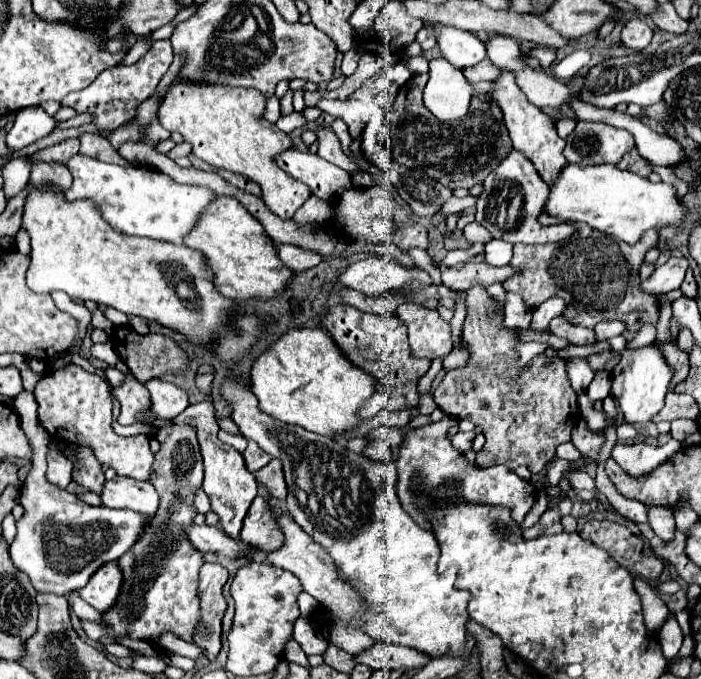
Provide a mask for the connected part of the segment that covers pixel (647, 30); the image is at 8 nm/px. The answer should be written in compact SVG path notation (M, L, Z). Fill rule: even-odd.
M634 18L624 26L620 38L628 48L644 50L652 40L652 28L642 18Z

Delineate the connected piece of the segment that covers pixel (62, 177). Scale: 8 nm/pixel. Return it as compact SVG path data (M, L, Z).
M34 162L30 186L40 186L44 182L52 182L52 184L60 186L62 190L68 190L72 184L72 176L70 176L68 168L60 162Z

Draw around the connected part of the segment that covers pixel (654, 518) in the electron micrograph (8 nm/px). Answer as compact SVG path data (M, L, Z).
M646 506L648 508L648 524L662 540L674 538L674 518L672 510L666 510L666 506Z

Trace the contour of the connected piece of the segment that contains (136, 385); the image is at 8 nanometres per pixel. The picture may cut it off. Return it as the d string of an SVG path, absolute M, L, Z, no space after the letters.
M126 372L124 382L120 386L112 388L112 394L120 402L120 416L118 416L120 424L126 426L126 424L132 424L132 422L148 416L146 414L148 404L150 404L148 390L140 380L134 378L134 374Z

